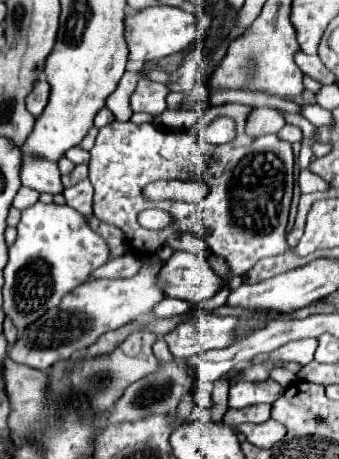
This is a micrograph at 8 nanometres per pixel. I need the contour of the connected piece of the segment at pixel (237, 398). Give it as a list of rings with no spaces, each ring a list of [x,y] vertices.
[[[272,379],[266,381],[238,381],[230,387],[228,405],[230,407],[248,407],[258,403],[274,403],[282,395],[284,387]]]

